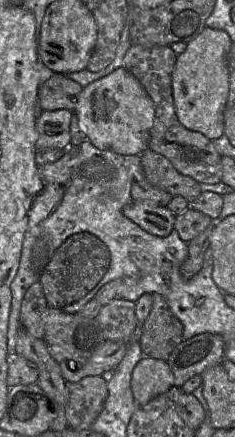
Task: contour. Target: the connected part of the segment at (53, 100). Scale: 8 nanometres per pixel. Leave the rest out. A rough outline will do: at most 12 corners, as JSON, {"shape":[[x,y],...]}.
{"shape":[[54,73],[40,93],[43,111],[74,112],[84,87]]}

